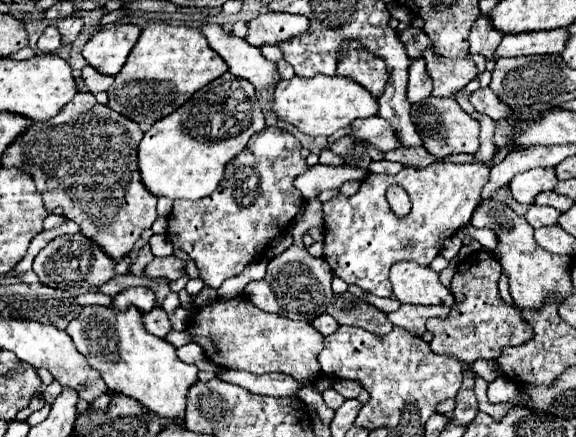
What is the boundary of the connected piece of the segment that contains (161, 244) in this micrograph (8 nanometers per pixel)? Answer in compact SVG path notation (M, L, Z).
M154 234L150 238L150 248L152 248L154 256L172 256L174 254L174 248L166 234Z

